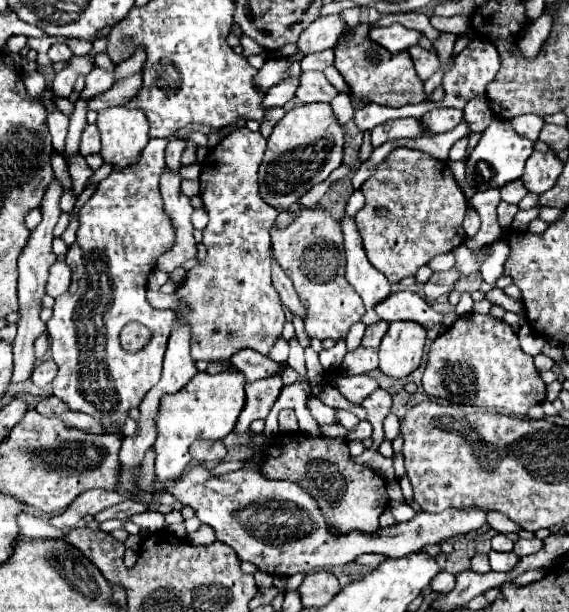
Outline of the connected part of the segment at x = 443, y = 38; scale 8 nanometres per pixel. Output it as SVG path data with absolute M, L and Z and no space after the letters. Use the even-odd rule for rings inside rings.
M439 33L437 43L433 43L433 47L439 51L439 61L441 61L441 69L443 71L449 71L453 67L451 53L453 53L455 41L457 41L457 35L453 35L453 33Z

